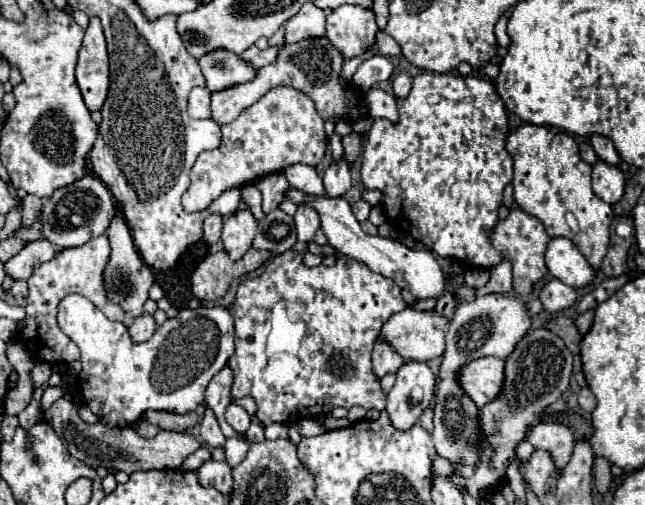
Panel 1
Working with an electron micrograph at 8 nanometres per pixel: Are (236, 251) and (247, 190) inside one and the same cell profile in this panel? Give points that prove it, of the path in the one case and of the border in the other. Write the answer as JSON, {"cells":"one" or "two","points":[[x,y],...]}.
{"cells":"two","points":[[246,208],[253,213],[254,217],[258,220],[258,222]]}

